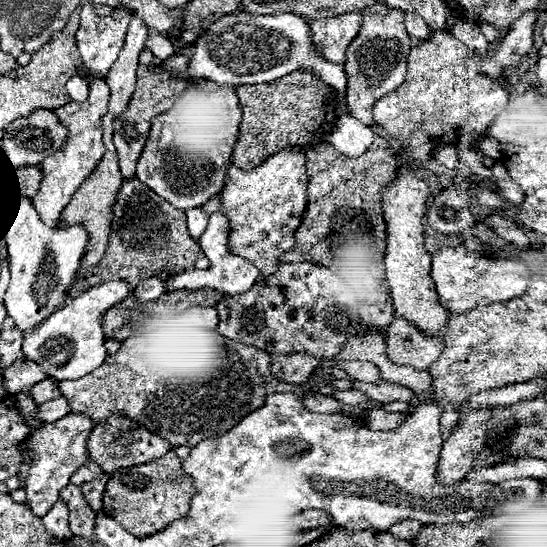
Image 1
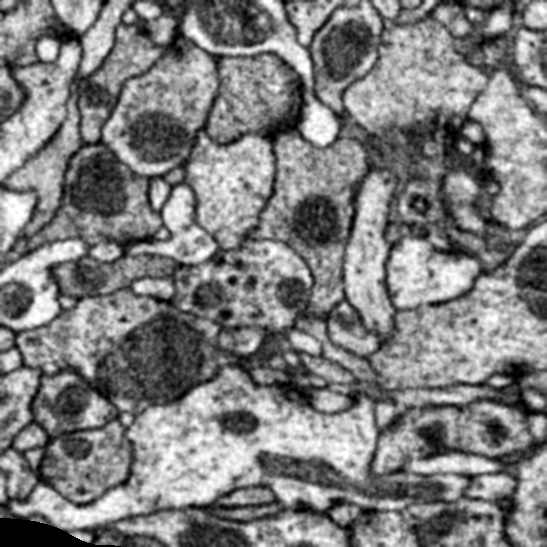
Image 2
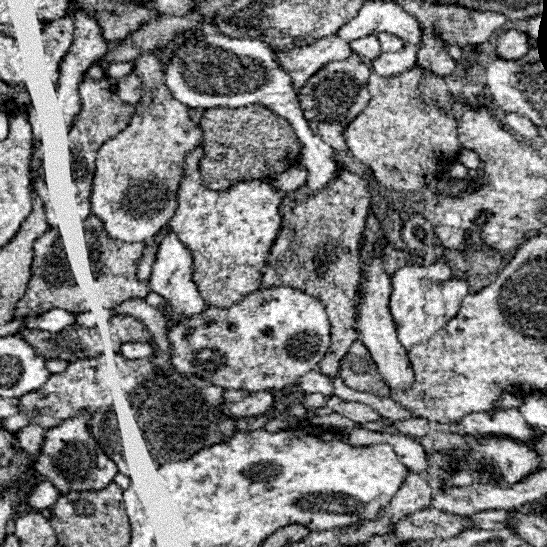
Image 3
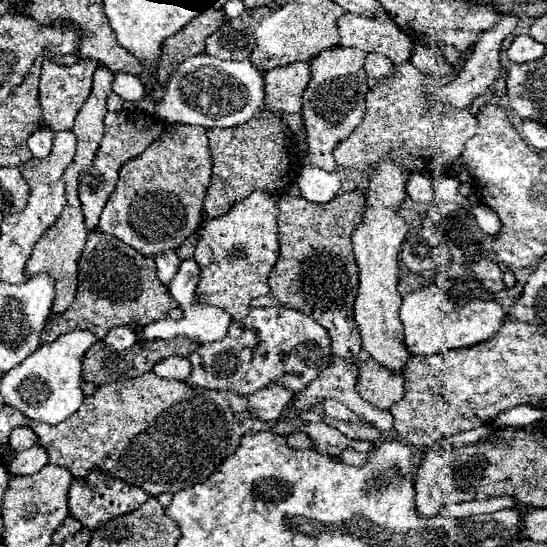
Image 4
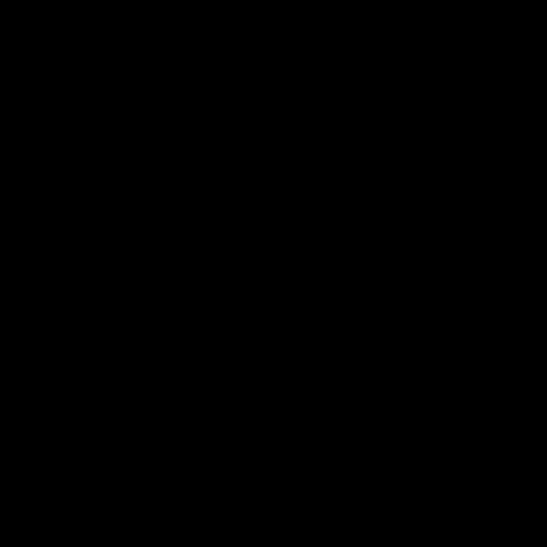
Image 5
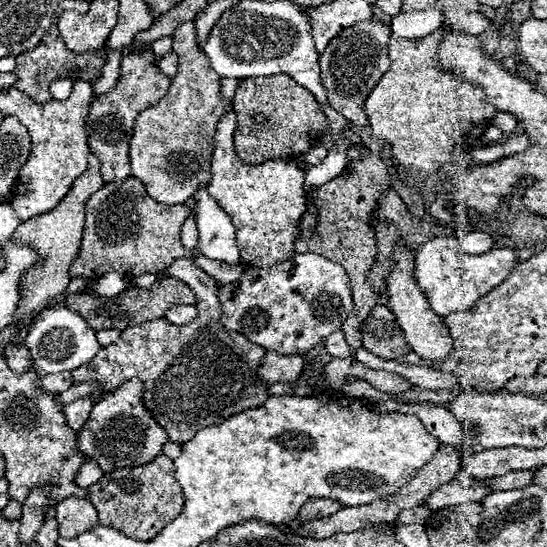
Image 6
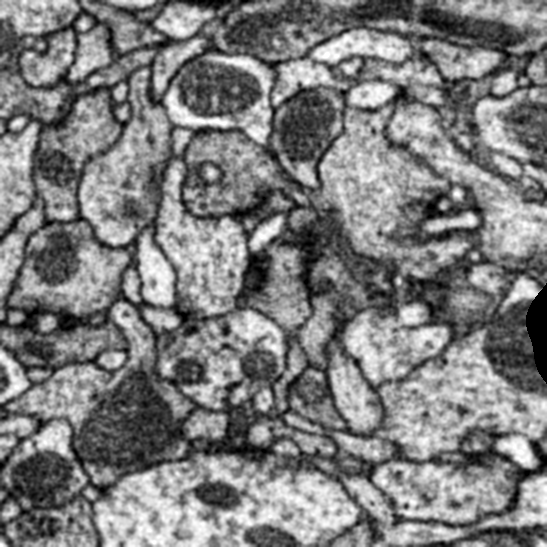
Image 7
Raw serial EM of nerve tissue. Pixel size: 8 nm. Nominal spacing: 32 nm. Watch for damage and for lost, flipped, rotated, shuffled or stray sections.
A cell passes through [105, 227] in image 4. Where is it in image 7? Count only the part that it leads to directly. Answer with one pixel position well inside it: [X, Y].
[119, 195]

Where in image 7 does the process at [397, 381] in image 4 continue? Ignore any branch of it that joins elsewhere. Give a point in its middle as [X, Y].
[310, 396]

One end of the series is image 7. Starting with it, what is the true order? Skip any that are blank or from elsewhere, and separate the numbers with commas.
7, 6, 3, 2, 1, 4

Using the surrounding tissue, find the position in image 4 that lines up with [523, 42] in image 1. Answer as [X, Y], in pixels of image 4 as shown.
[488, 63]

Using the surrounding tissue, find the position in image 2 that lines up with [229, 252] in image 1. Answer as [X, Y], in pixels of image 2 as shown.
[190, 225]

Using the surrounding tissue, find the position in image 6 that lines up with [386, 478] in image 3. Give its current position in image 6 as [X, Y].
[414, 451]

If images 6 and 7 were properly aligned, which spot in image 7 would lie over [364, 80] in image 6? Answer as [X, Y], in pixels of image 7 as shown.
[316, 141]

